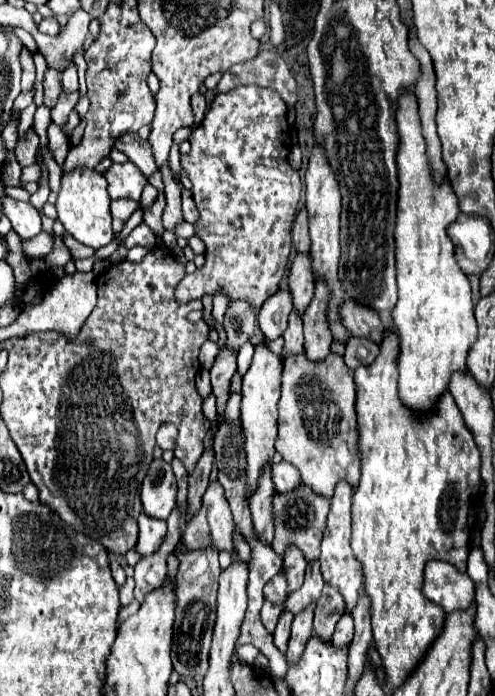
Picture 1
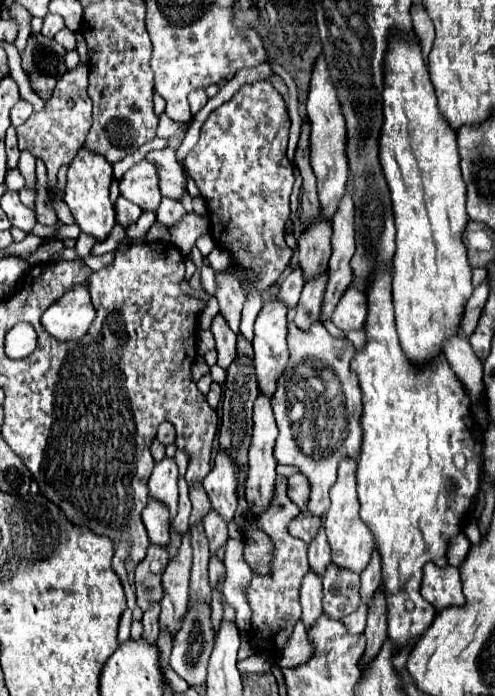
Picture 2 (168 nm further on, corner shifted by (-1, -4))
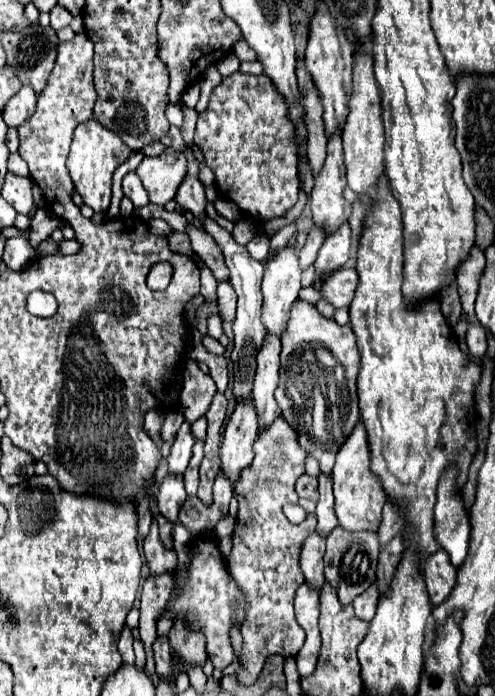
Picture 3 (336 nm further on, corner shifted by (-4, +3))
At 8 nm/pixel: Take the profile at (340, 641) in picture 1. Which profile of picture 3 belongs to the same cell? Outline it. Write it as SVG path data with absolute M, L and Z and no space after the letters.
M372 584L372 588L368 588L366 592L362 592L360 596L356 596L356 600L352 602L356 616L358 616L360 620L370 622L372 616L376 614L378 598L380 598L380 596L378 596L378 588L376 588L376 584Z

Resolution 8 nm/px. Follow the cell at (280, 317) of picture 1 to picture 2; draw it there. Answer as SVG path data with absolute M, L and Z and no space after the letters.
M295 267L289 277L283 281L281 289L279 289L279 299L285 301L289 307L295 307L297 301L299 301L299 295L301 295L301 289L303 289L303 271L301 267Z

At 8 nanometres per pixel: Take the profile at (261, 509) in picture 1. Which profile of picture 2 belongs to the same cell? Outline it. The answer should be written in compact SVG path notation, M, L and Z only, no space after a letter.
M263 393L255 399L253 405L253 435L251 435L251 445L249 445L249 473L245 479L245 499L251 507L253 513L263 511L263 507L269 507L269 497L273 497L273 483L275 483L275 457L273 457L273 447L277 439L277 425L271 409L271 399Z

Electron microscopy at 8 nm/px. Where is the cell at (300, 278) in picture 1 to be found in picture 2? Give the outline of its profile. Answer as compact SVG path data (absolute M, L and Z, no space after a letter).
M319 219L299 237L297 259L299 265L305 267L305 279L313 279L313 275L325 271L331 255L331 233L333 233L331 221Z

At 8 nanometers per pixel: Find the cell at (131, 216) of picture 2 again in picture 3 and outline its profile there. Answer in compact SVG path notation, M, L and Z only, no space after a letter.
M134 172L126 174L124 180L122 180L122 190L124 190L124 196L132 200L134 208L142 208L148 204L148 194L142 186L142 182L138 180L138 176Z

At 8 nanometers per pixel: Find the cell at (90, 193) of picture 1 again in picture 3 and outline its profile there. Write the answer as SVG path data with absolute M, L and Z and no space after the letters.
M88 120L80 124L74 130L74 140L72 140L72 150L68 156L68 170L74 182L76 192L82 196L84 204L90 206L94 212L106 212L110 206L110 194L112 194L112 174L118 164L122 164L132 150L108 128L102 128L96 120Z

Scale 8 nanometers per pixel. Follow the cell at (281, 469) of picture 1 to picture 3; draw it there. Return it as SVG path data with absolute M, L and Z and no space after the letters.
M308 474L300 476L296 480L296 492L300 498L308 498L308 500L316 502L318 500L318 478L308 476Z

